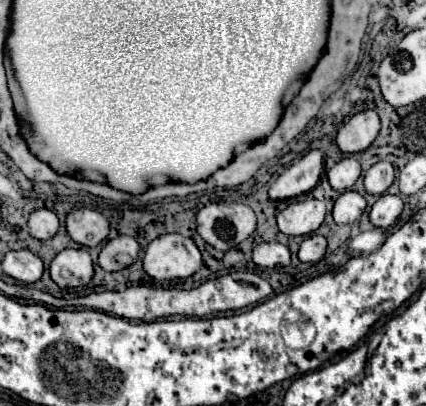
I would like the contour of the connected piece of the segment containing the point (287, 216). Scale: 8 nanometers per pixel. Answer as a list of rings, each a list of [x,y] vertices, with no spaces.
[[[306,196],[295,200],[277,215],[279,231],[285,235],[309,235],[319,229],[325,219],[325,203]]]

